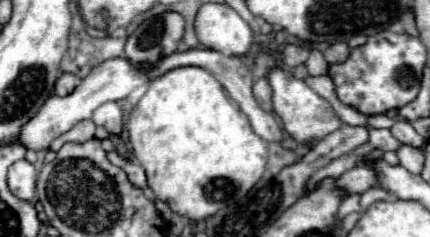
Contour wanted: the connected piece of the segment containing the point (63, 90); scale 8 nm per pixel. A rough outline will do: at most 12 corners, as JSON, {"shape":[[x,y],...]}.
{"shape":[[63,72],[55,82],[55,94],[67,96],[79,84],[75,74]]}

